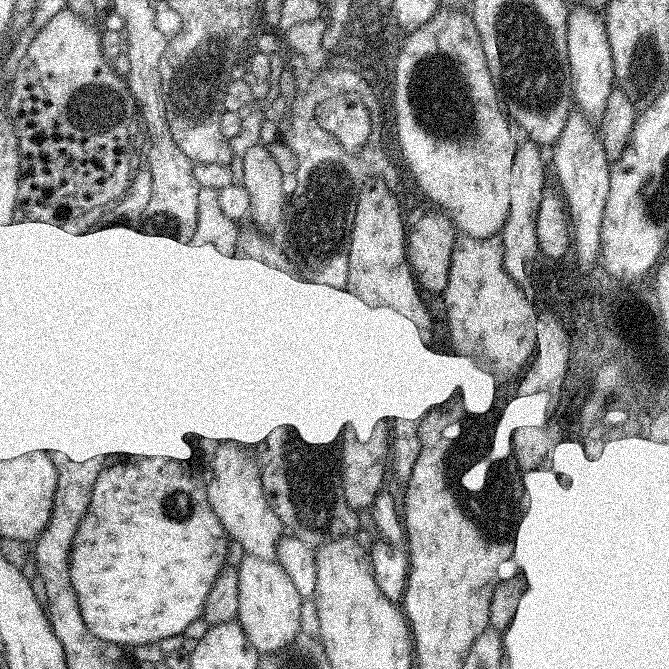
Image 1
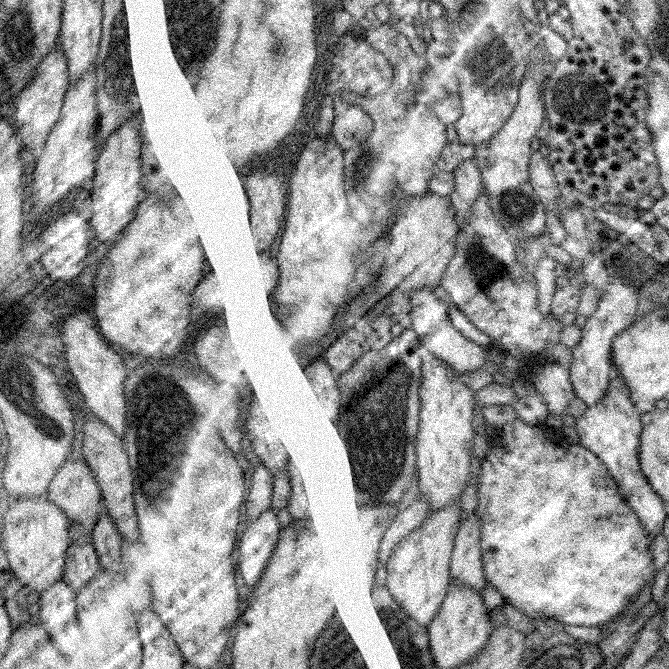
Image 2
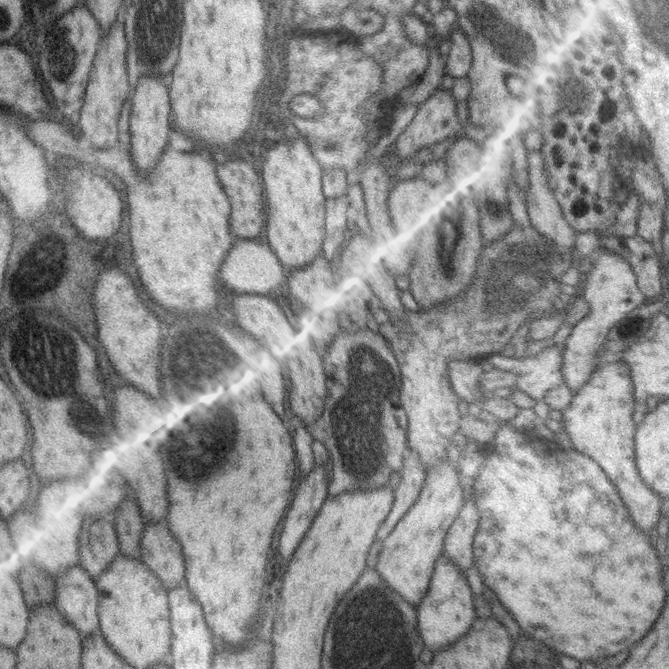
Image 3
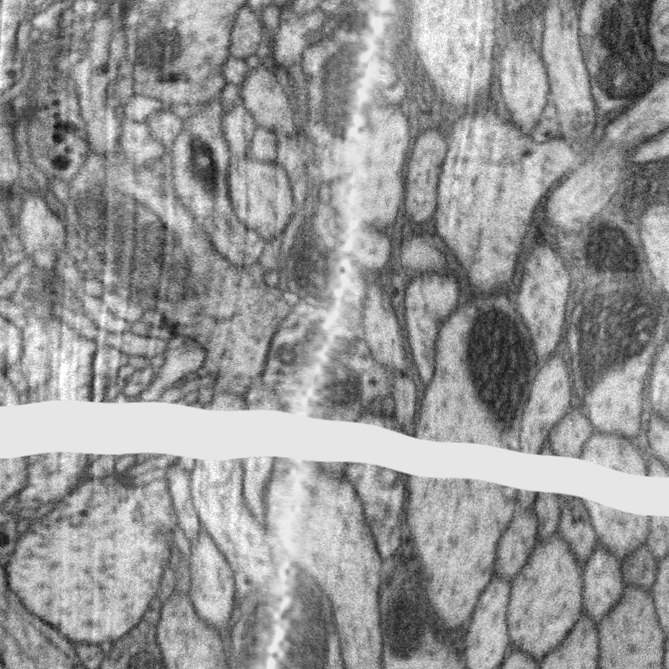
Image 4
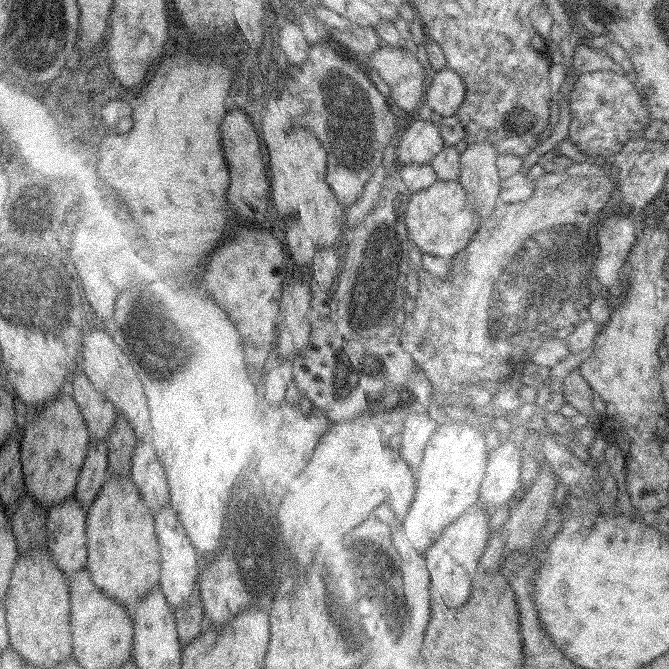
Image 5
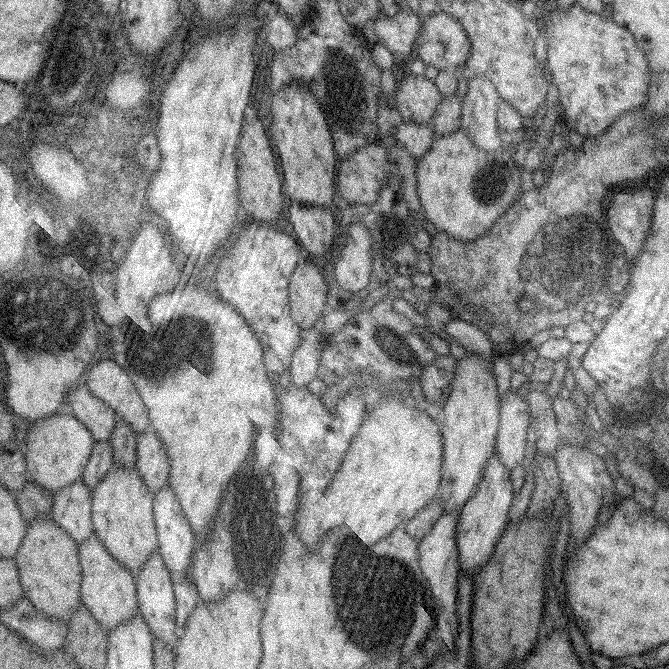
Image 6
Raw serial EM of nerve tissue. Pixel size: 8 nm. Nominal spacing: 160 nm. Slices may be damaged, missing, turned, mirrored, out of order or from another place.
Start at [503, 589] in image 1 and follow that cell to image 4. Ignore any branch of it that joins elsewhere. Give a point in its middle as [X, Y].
[517, 543]

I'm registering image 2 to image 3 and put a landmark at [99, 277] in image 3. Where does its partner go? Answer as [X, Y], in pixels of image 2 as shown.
[64, 305]

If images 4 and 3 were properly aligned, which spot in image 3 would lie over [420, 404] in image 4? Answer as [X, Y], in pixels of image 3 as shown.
[288, 426]

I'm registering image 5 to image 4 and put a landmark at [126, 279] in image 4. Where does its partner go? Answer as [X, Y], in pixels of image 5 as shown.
[545, 314]

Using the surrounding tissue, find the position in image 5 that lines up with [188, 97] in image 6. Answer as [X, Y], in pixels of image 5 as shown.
[171, 67]

